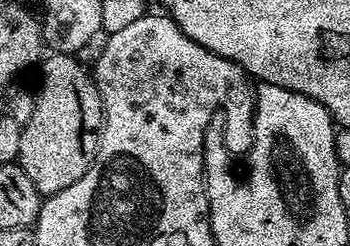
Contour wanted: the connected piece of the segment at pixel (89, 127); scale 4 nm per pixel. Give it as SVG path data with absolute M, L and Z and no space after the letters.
M48 53L42 59L43 71L39 74L39 95L35 98L35 107L31 110L27 122L22 123L21 148L17 165L33 180L33 188L41 196L50 196L77 184L81 176L91 166L95 152L99 149L99 131L105 121L103 117L103 97L95 87L95 79L88 67L80 64L79 59L70 54Z

